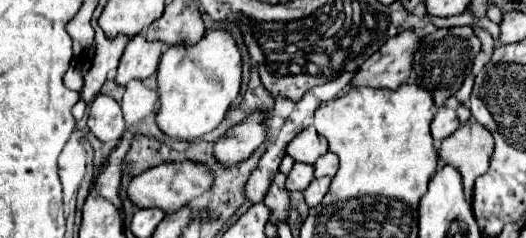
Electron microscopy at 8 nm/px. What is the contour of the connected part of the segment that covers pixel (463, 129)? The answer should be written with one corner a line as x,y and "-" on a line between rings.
474,120
462,124
452,136
448,136
442,142
438,150
440,158
446,164
456,166
462,172
468,202
472,202
474,180
488,172
492,152
494,152
494,136
486,126

